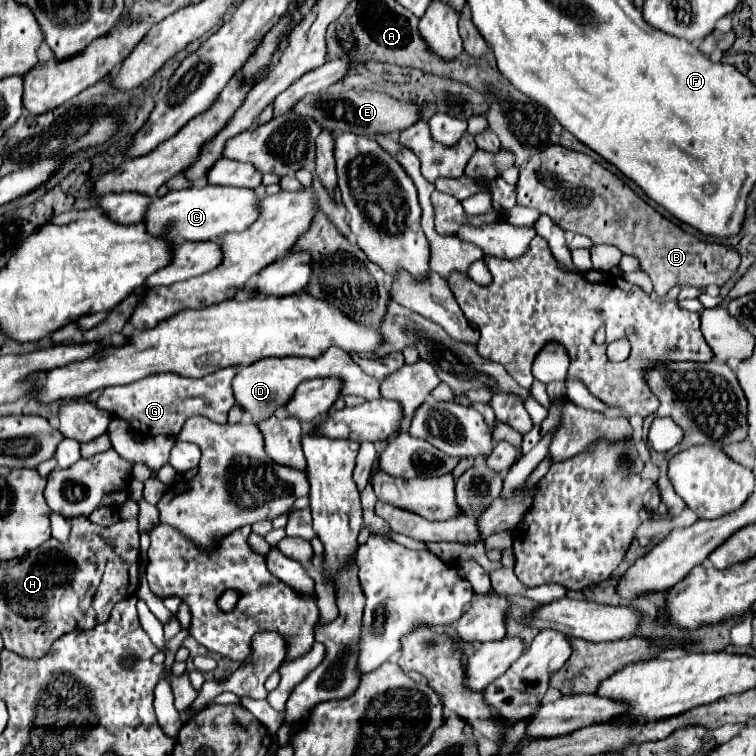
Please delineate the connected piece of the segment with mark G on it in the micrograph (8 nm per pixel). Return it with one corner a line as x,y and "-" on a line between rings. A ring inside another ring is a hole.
225,368
221,372
213,372
199,380
183,378
177,374
153,374
133,384
105,388
97,400
97,406
111,412
115,418
125,420
133,432
143,434
145,438
159,434
177,436
185,420
191,416
205,416
211,422
227,424
227,414
235,404
233,386
231,386
233,376
235,376
235,368

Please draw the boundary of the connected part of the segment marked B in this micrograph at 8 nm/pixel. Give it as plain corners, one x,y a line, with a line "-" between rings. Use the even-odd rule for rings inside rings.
549,146
527,162
517,182
517,204
535,208
541,214
551,216
551,220
557,222
563,230
581,232
589,236
593,244
613,244
623,254
637,256
641,260
641,270
651,276
653,288
659,296
667,294
667,290
675,284
691,284
699,288
707,288
709,284
723,286
735,274
741,262
739,254
733,248
705,242
683,232
679,226
651,208
645,200
641,200
639,204
639,196
623,180
599,166
591,156
563,146
-
579,204
593,206
589,214
591,220
573,222
577,218
577,214
573,212

